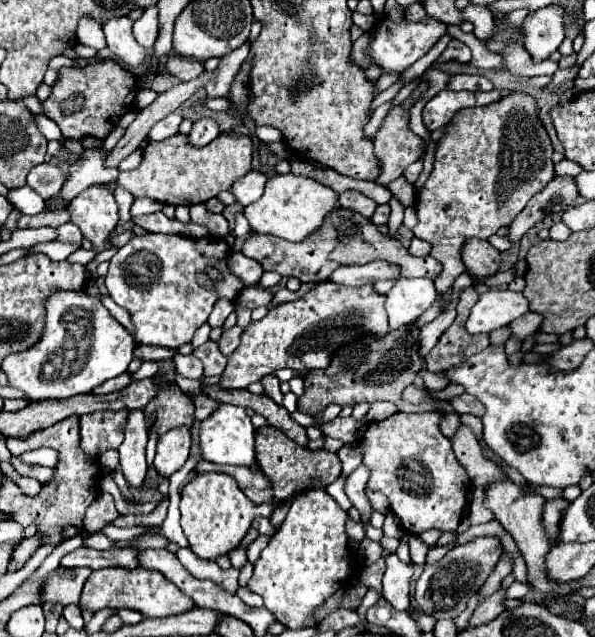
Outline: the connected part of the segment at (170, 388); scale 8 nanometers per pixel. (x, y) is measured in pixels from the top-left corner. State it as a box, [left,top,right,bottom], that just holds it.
[146,383,194,435]

